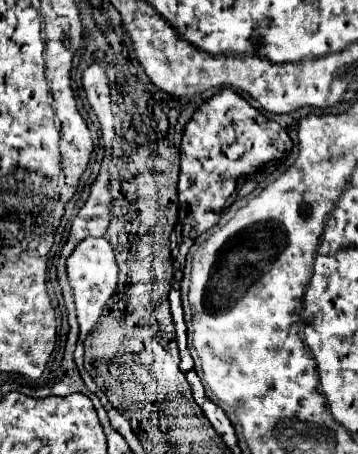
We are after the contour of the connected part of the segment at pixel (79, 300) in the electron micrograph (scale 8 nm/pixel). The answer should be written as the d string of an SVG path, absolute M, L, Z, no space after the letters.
M88 236L86 240L82 240L76 246L74 254L66 262L66 268L68 268L68 282L72 286L74 300L76 300L76 312L78 312L78 322L80 322L78 348L82 350L84 338L88 336L88 332L98 322L106 302L118 290L118 272L120 270L118 270L118 264L116 264L116 256L114 256L112 244L106 238L92 238L92 236Z

